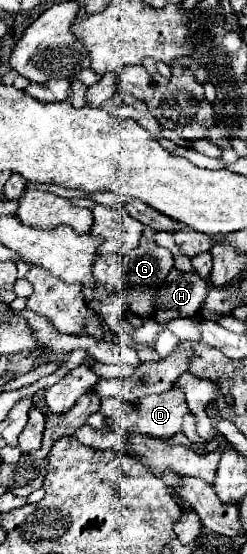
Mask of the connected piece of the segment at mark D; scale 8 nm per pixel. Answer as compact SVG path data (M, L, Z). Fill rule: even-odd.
M172 388L164 394L150 394L134 402L138 412L128 416L130 432L140 432L148 436L170 438L182 430L182 416L188 414L184 392Z

